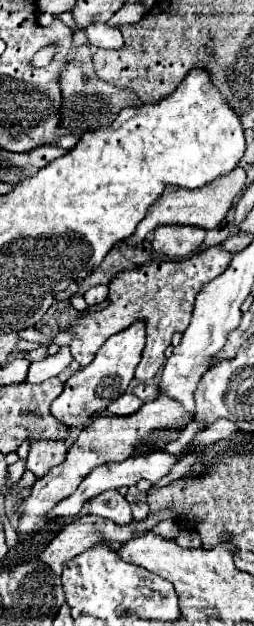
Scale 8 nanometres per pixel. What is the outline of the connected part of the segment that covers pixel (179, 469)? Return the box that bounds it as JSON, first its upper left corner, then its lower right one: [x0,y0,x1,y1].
[152,455,194,488]

